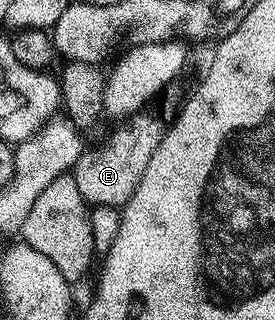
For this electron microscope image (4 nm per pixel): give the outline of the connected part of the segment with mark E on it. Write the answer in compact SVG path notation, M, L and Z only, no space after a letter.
M134 114L118 123L121 125L110 134L106 152L82 151L71 174L86 204L98 209L116 209L124 205L133 193L133 187L139 182L143 170L147 170L147 162L151 162L151 154L155 154L155 146L159 146L163 135L162 129L157 129L156 122L145 115Z

